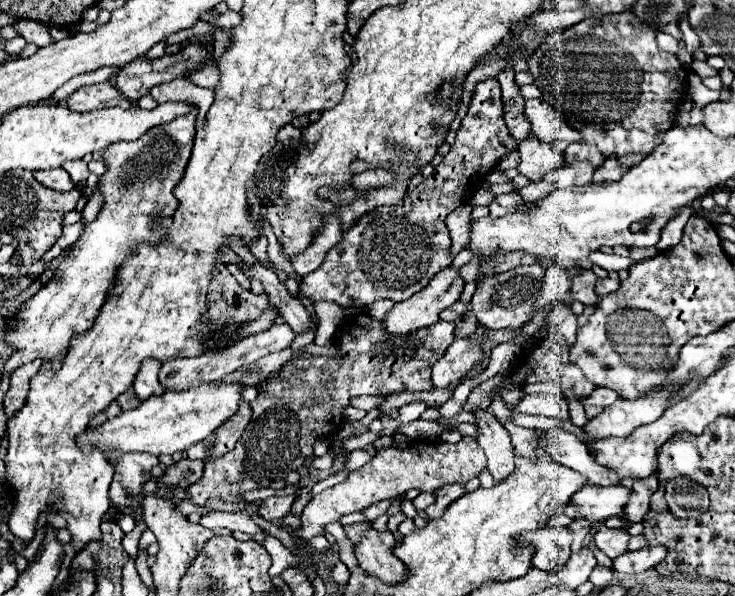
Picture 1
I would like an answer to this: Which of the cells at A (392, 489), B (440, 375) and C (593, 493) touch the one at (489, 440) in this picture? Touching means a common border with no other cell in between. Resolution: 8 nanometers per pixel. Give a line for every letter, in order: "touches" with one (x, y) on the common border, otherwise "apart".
A: touches (482, 449)
B: apart
C: apart

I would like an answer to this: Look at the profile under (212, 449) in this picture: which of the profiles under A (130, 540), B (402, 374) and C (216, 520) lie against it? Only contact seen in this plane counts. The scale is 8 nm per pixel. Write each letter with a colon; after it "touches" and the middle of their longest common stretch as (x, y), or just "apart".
A: apart
B: touches (238, 438)
C: apart

